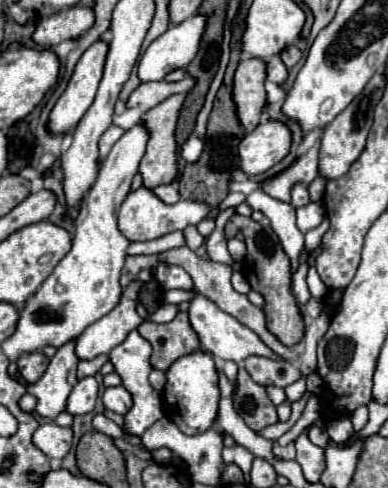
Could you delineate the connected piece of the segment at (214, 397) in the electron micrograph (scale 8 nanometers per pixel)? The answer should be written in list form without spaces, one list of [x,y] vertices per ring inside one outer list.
[[[192,352],[188,356],[178,358],[166,372],[166,388],[164,388],[164,412],[166,416],[188,436],[198,432],[206,432],[216,416],[220,404],[220,388],[218,388],[218,372],[214,366],[214,358],[208,352]]]

